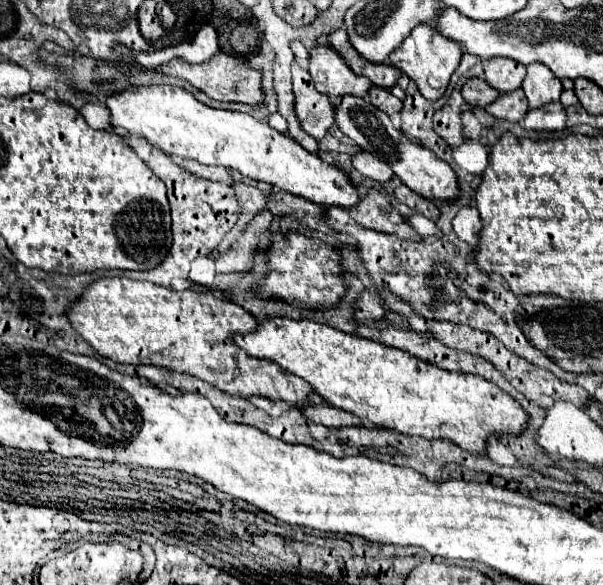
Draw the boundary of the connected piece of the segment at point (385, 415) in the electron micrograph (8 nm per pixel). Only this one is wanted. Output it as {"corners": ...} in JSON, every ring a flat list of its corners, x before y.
{"corners":[[268,317,258,323,256,331,238,333,230,337,230,341,234,341,236,347,244,349,252,357,274,361,284,371,302,377,328,405,348,411,360,419,368,419,374,425,392,429,396,433,420,435,426,439,450,439,466,451,482,453,490,437,498,433,520,433,528,421,526,411,512,397,506,397,506,393,500,391,494,383,478,375,442,371,406,351,398,351,384,343,348,335,310,319,296,321,286,317]]}

